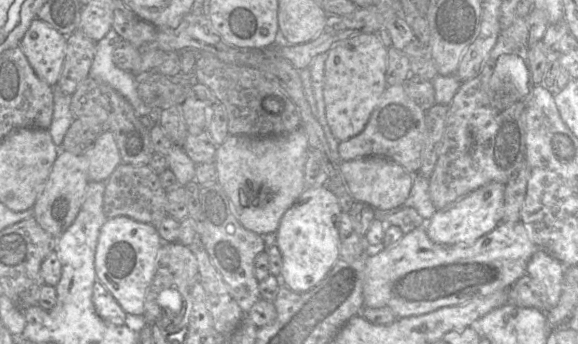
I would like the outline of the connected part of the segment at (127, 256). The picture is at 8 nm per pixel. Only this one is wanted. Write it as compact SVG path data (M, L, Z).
M117 216L113 218L108 218L101 227L97 246L96 246L95 261L94 261L96 281L99 281L101 284L103 284L103 286L110 292L110 294L114 297L114 299L117 301L117 303L120 305L120 307L123 309L123 311L126 314L128 313L133 315L143 315L145 295L147 292L147 288L150 285L151 280L153 278L155 262L159 255L163 243L172 243L172 242L163 242L161 237L159 236L157 229L154 226L147 223L136 221L126 216Z

